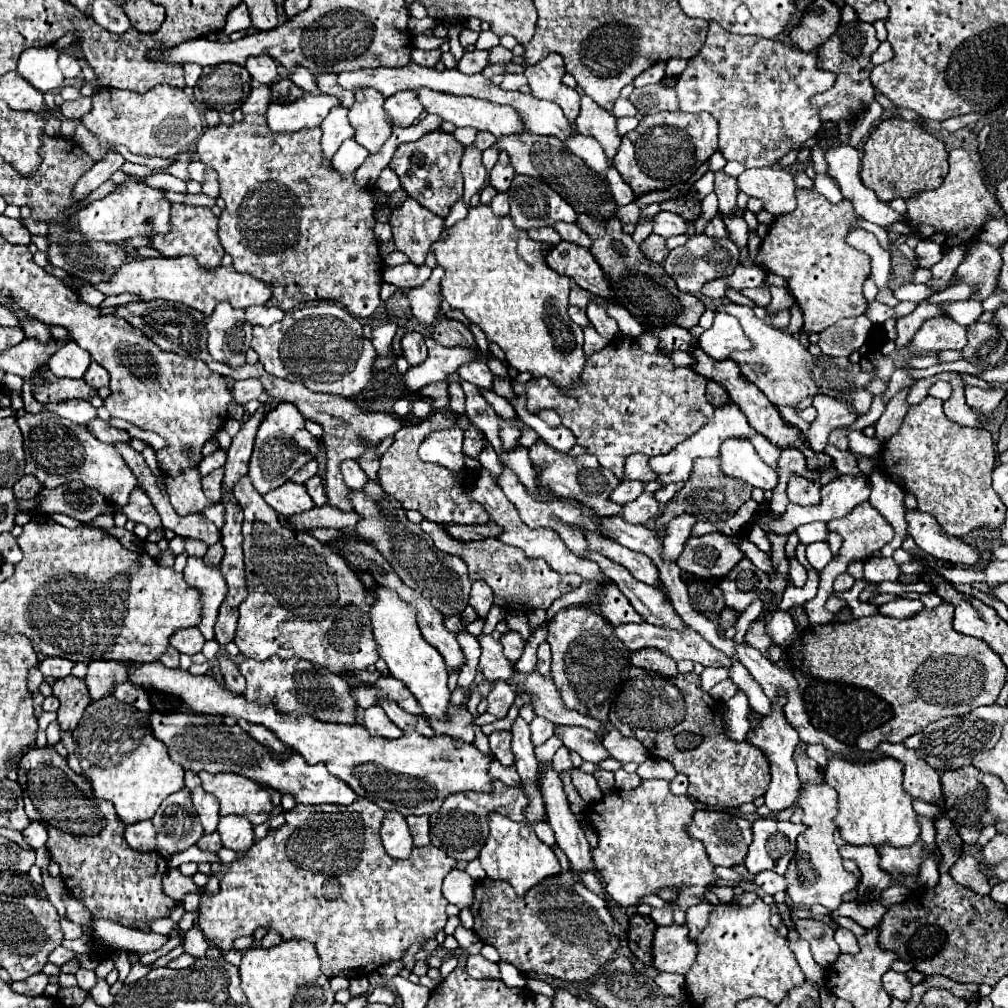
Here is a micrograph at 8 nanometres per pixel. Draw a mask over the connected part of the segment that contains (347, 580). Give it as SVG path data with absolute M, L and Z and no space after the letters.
M244 475L234 485L232 493L238 505L244 509L242 533L248 579L248 597L240 605L240 619L234 639L234 643L240 647L240 653L256 661L266 661L272 655L278 655L280 659L302 657L314 665L330 669L332 673L340 673L344 669L358 671L374 665L378 661L378 649L370 627L370 605L374 603L374 597L358 581L348 563L312 535L284 529L276 511L254 489L248 475Z

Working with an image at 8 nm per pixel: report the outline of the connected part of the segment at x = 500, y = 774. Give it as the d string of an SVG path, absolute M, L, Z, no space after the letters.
M496 759L492 761L490 775L492 775L494 779L500 779L500 781L506 783L506 785L520 785L520 777L518 777L516 769L514 769L514 767L502 767Z

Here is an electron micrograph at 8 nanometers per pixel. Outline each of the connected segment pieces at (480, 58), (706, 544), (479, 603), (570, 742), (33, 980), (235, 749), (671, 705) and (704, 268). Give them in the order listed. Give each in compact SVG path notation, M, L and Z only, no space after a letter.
M468 51L464 57L458 61L458 69L462 73L480 73L488 65L488 51Z
M708 533L688 539L684 553L678 557L678 567L706 579L722 579L742 557L742 551L726 537Z
M476 581L476 583L472 583L470 605L474 607L474 611L478 613L480 619L484 619L486 613L488 613L488 609L492 607L492 589L490 589L484 581Z
M558 725L556 733L562 735L562 743L568 749L576 751L584 761L598 765L598 763L602 763L604 759L610 757L610 753L602 745L602 739L598 739L596 733L588 733L588 729Z
M38 973L38 975L32 975L28 981L13 981L11 987L14 991L24 994L32 995L44 995L44 987L48 985L48 977L44 973Z
M152 713L150 727L154 737L164 741L172 761L182 765L186 771L208 771L208 773L238 773L262 787L270 787L282 795L292 795L296 803L302 805L350 805L356 799L356 793L338 777L330 775L324 763L308 765L300 753L290 751L288 759L272 757L272 751L258 741L254 741L244 729L238 725L228 727L224 723L204 723L200 713Z
M630 667L630 679L622 687L618 701L612 705L608 719L610 723L624 735L638 739L652 757L666 759L674 765L678 773L684 773L690 779L688 797L712 805L712 807L740 807L742 803L750 803L756 797L762 797L770 785L768 759L752 747L748 741L732 741L724 733L724 703L712 699L708 693L700 689L700 679L696 673L678 673L674 679L664 677L652 671L644 671L640 667Z
M706 235L690 237L684 247L676 247L664 261L664 269L676 281L678 289L684 293L698 293L704 283L712 279L722 279L734 273L734 267L740 263L740 251L730 239L710 239Z

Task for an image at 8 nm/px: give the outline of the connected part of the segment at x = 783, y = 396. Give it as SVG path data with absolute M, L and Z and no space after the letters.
M734 303L718 307L718 311L726 311L734 315L740 323L744 333L750 337L754 349L750 351L736 351L732 353L732 361L736 361L742 369L742 373L752 381L776 407L788 405L796 407L802 399L814 397L814 395L828 395L838 401L844 401L846 405L852 405L852 411L856 415L866 415L870 411L872 395L870 399L860 399L860 395L866 393L866 385L872 381L872 373L864 371L860 363L850 363L848 357L828 357L820 355L814 357L808 353L806 347L800 345L800 341L792 335L786 335L764 321L760 321L750 307L740 307Z

